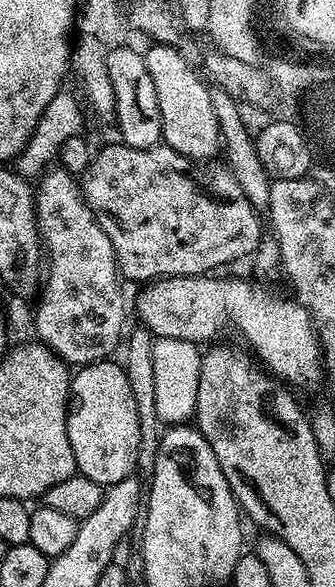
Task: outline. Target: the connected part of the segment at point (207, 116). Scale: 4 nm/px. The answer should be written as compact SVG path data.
M153 42L152 47L143 57L146 61L146 69L150 73L150 81L154 81L154 93L158 93L158 113L162 113L163 142L167 147L182 153L188 159L193 161L208 161L215 156L212 154L215 151L217 154L222 147L218 117L214 113L214 104L210 102L209 84L202 78L199 70L196 72L188 64L188 59L183 54L185 52L181 48Z

